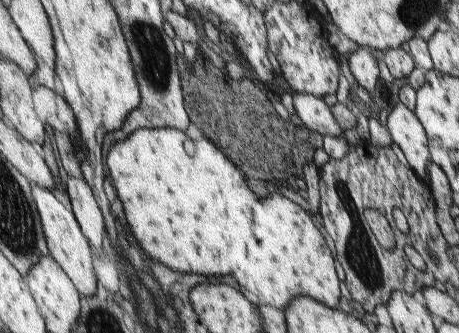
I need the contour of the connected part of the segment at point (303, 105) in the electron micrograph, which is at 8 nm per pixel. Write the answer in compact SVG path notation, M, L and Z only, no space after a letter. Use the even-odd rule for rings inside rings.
M296 93L292 96L295 117L301 120L303 127L319 135L339 137L342 131L337 126L329 106L321 98L311 94Z

